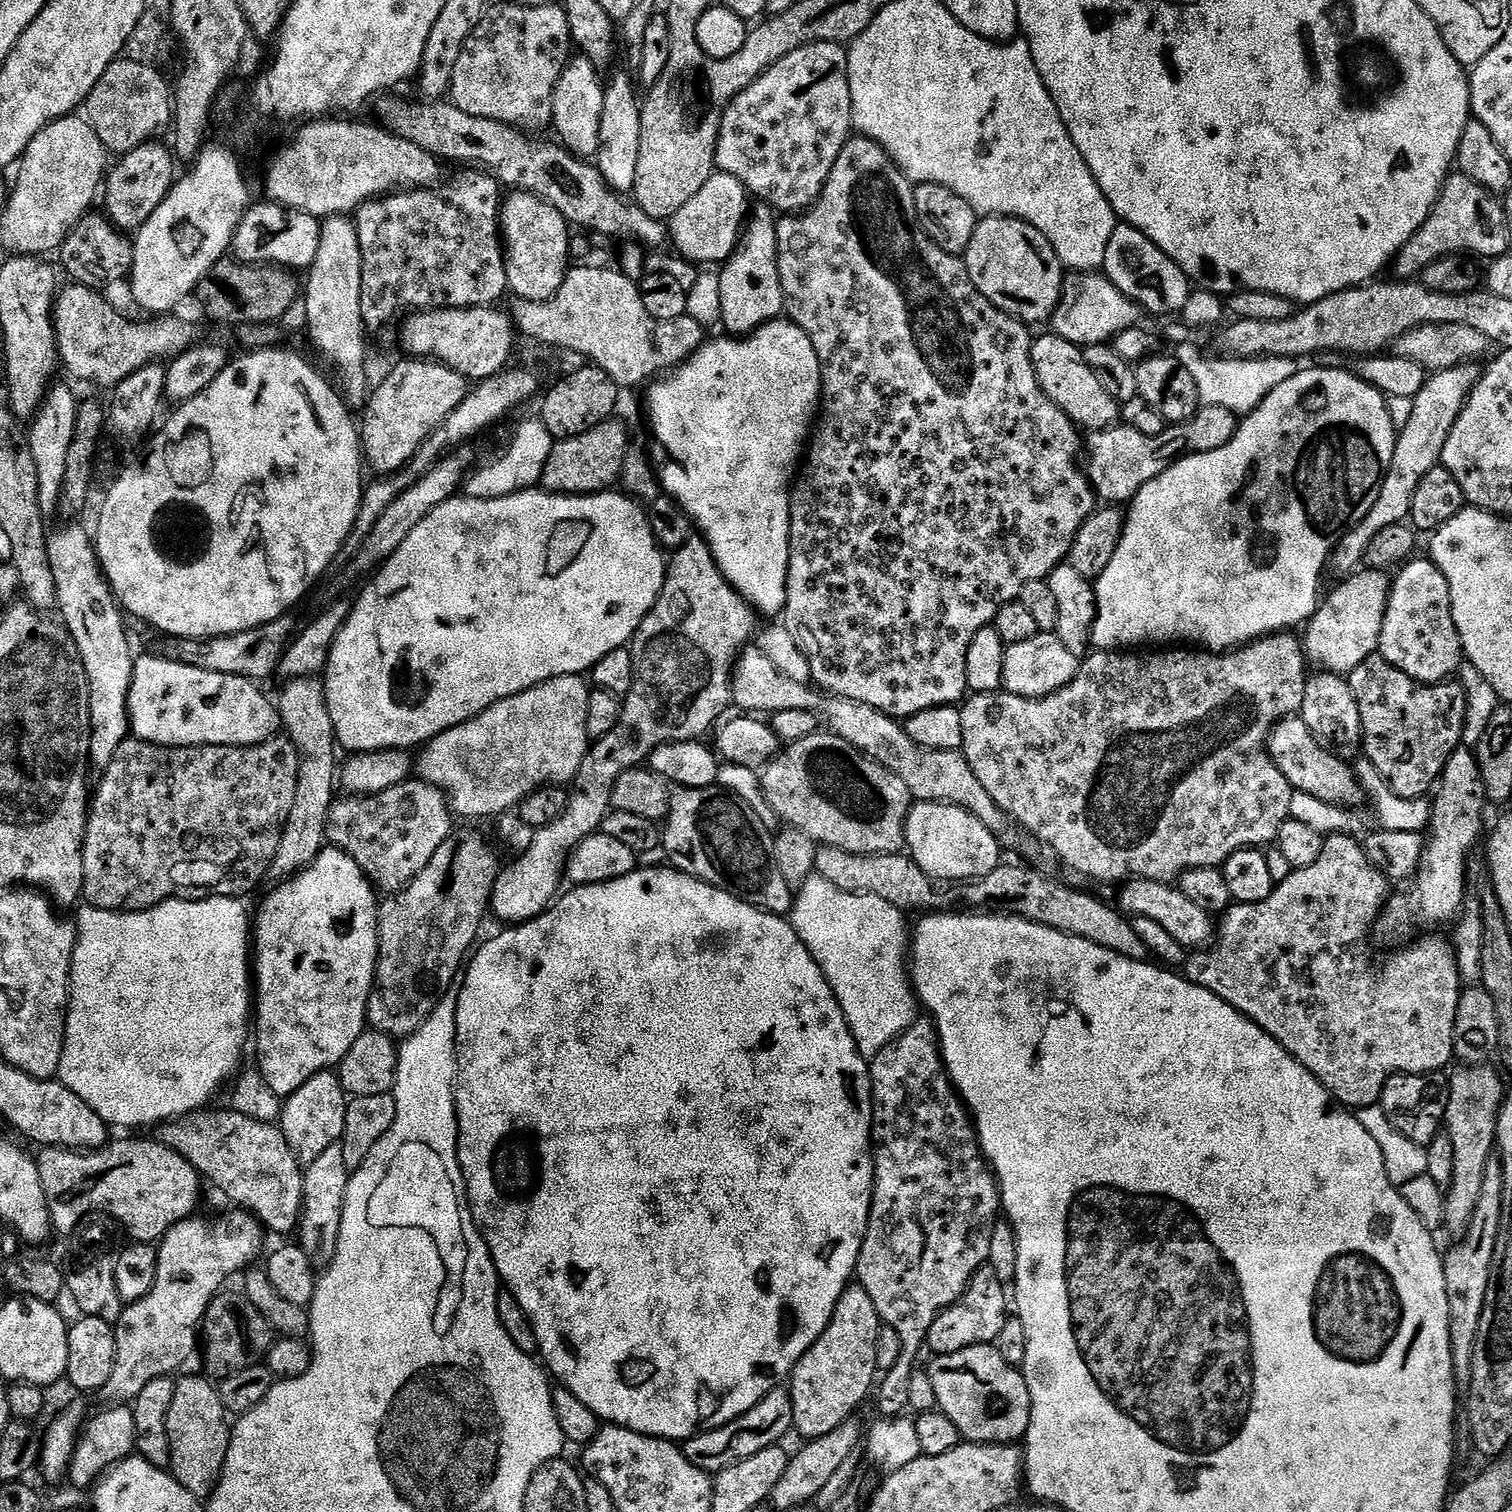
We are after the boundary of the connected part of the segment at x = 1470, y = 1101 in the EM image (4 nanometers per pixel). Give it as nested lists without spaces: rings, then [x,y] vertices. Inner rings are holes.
[[[1460,1066],[1448,1084],[1448,1105],[1444,1108],[1446,1135],[1453,1143],[1454,1160],[1452,1183],[1444,1196],[1443,1227],[1460,1234],[1468,1227],[1482,1192],[1484,1174],[1488,1171],[1494,1152],[1496,1115],[1506,1096],[1500,1082],[1501,1073],[1487,1066]]]

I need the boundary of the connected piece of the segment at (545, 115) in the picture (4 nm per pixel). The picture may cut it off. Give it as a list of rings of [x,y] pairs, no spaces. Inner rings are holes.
[[[519,2],[513,4],[504,4],[501,8],[495,6],[489,7],[485,11],[484,17],[480,19],[480,25],[472,32],[472,36],[464,44],[464,53],[458,58],[458,62],[454,66],[454,74],[452,75],[452,86],[450,89],[451,103],[455,104],[457,108],[461,108],[466,114],[474,114],[482,118],[490,118],[497,120],[503,124],[510,124],[513,128],[521,130],[529,130],[528,128],[548,128],[552,123],[552,95],[556,89],[558,78],[562,74],[562,70],[570,59],[570,51],[573,47],[572,35],[568,29],[568,13],[564,11],[560,4],[548,6],[534,6],[528,8]]]

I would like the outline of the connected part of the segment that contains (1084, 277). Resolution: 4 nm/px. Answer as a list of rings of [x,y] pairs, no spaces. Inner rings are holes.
[[[1096,272],[1068,274],[1064,277],[1064,289],[1060,295],[1058,306],[1052,311],[1051,331],[1066,342],[1077,346],[1089,344],[1108,344],[1117,334],[1127,328],[1137,327],[1141,323],[1142,310],[1130,298],[1126,298],[1120,290],[1108,280],[1107,276]]]

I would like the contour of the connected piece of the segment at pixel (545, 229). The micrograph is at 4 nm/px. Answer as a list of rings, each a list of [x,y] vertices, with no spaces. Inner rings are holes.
[[[513,191],[503,201],[498,227],[502,233],[504,265],[513,297],[530,302],[546,302],[558,294],[564,273],[570,267],[570,225],[554,206],[529,192]]]

